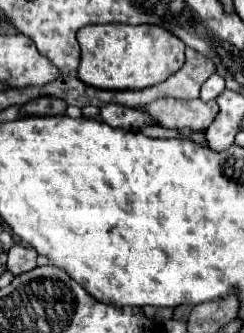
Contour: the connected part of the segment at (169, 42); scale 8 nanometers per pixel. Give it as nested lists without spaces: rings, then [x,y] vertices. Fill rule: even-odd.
[[[91,24],[77,32],[81,49],[79,78],[103,90],[143,90],[165,82],[185,62],[185,44],[165,28],[151,24]]]

